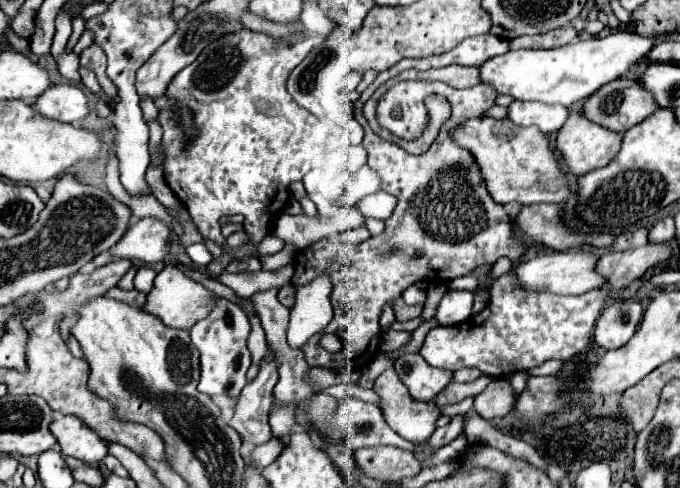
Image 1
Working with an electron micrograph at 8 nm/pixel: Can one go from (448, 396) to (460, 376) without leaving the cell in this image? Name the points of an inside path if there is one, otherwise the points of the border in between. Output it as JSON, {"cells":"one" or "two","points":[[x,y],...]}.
{"cells":"two","points":[[453,380],[456,383],[469,383],[475,381],[477,378],[480,378],[483,374]]}

